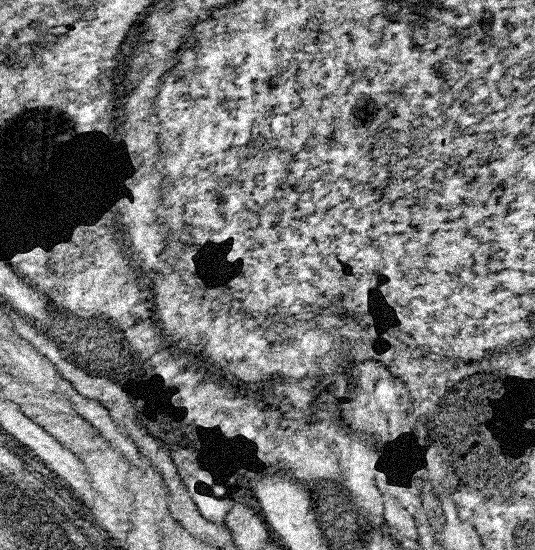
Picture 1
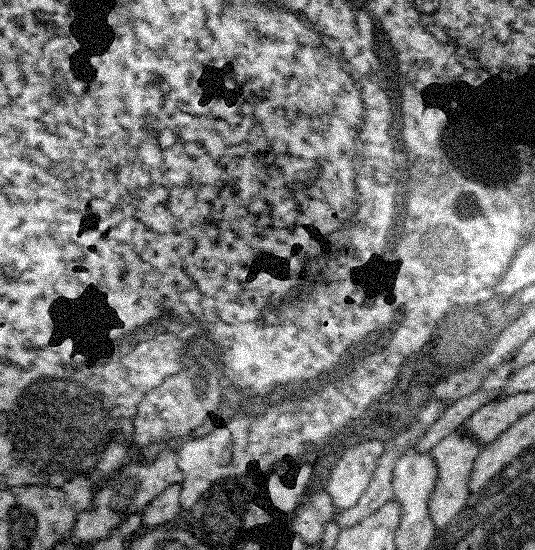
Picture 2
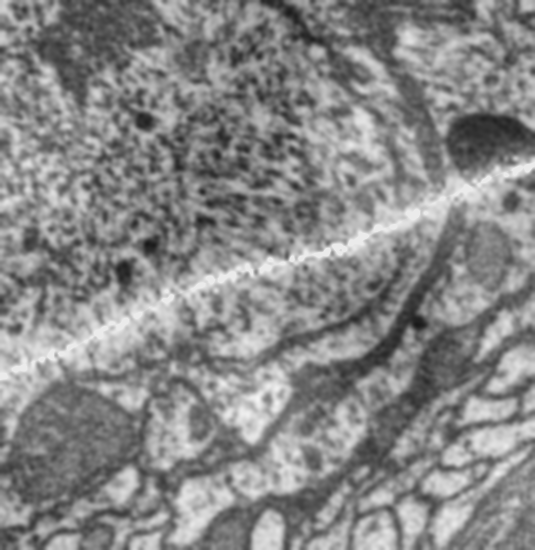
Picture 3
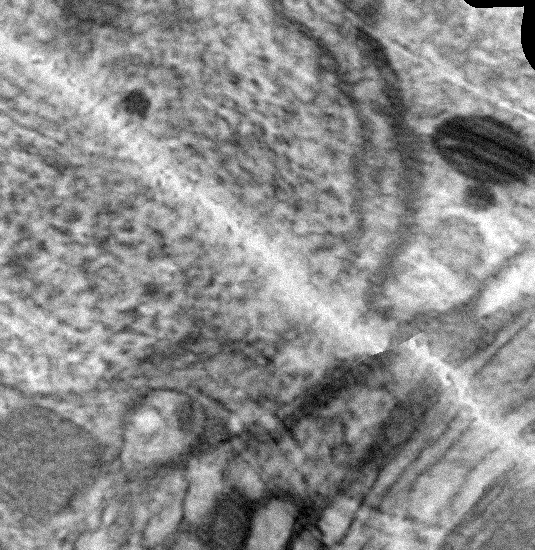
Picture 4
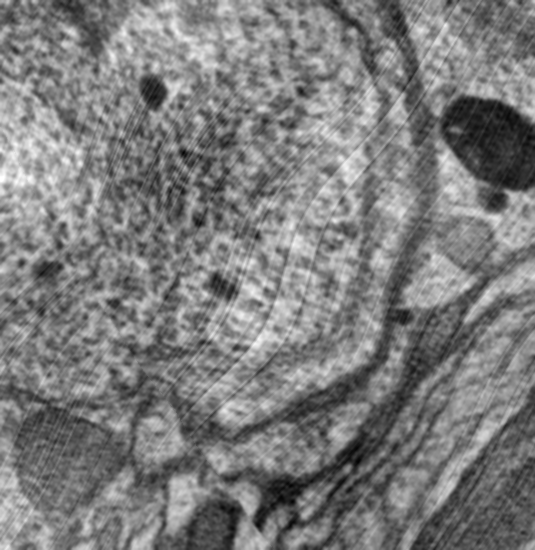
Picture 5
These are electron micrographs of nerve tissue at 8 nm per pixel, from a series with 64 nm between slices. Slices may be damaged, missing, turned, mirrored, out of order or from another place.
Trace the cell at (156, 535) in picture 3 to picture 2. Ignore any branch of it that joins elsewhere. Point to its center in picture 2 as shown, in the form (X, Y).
(166, 507)

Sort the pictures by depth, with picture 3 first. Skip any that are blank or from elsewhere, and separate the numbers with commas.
3, 5, 4, 1, 2

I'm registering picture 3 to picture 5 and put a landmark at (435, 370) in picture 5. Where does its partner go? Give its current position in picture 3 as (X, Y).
(449, 389)

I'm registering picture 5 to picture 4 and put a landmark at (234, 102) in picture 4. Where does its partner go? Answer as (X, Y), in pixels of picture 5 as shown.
(243, 100)

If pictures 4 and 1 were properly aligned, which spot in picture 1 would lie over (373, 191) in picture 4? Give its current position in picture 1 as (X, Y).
(140, 178)

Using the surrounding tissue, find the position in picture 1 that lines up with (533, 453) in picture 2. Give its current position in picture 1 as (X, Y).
(19, 452)

